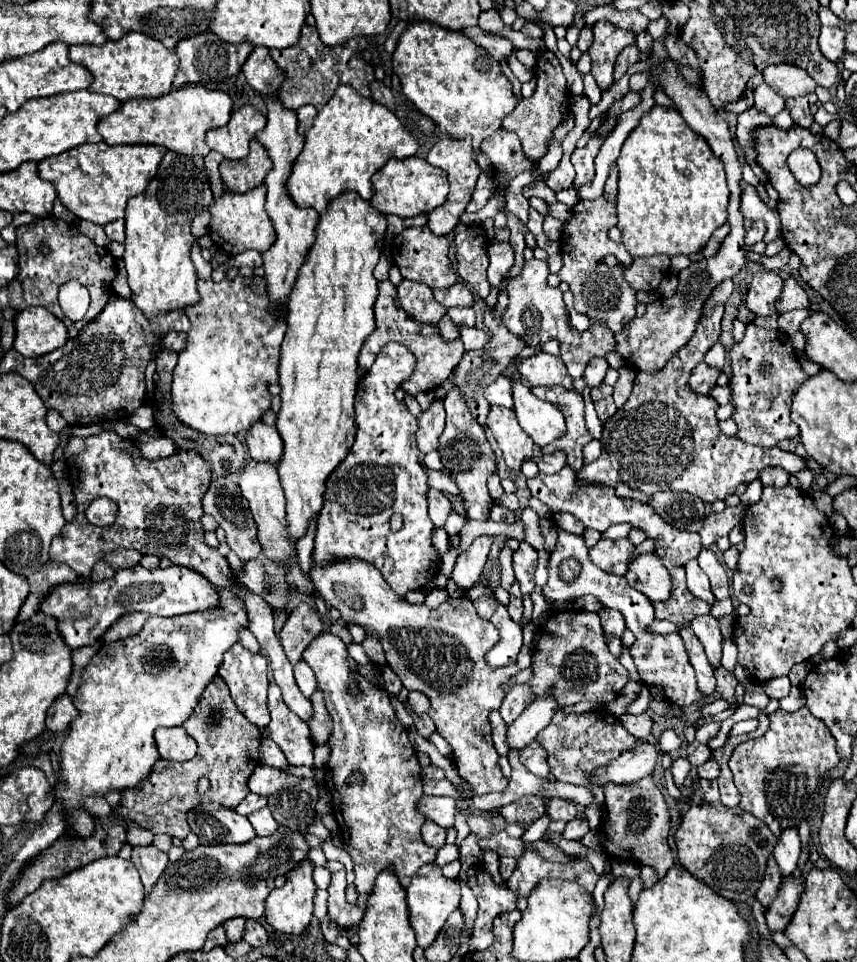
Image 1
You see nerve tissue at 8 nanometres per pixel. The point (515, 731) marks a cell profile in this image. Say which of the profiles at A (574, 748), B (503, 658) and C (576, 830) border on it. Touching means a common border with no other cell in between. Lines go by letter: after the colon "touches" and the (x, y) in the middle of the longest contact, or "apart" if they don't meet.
A: touches (547, 725)
B: apart
C: apart

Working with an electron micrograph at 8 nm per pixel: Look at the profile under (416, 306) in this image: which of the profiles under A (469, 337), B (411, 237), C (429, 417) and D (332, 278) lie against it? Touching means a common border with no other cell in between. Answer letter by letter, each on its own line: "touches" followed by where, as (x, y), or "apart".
A: apart
B: touches (419, 282)
C: apart
D: apart

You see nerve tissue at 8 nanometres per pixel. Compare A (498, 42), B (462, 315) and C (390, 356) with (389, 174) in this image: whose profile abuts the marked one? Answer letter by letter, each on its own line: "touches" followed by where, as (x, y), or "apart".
A: apart
B: apart
C: apart

